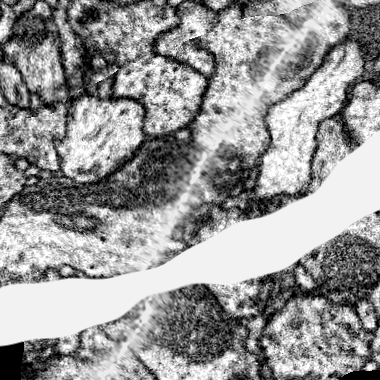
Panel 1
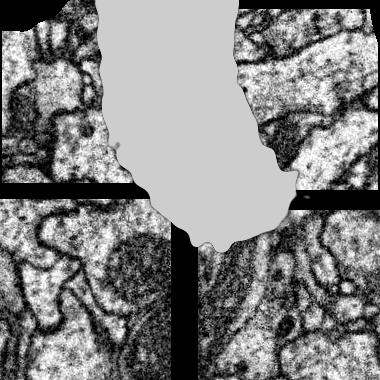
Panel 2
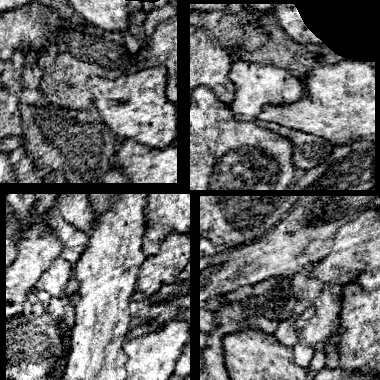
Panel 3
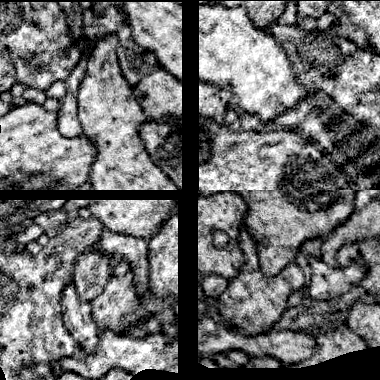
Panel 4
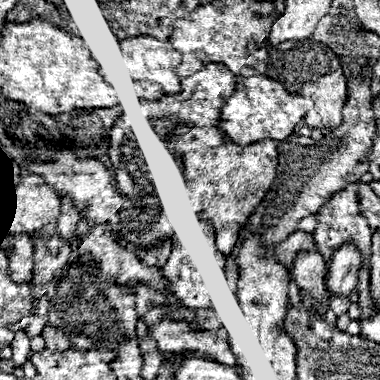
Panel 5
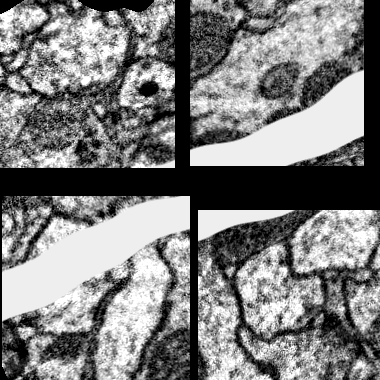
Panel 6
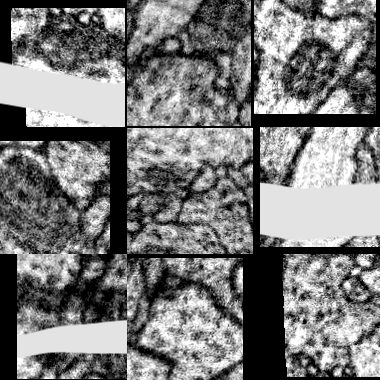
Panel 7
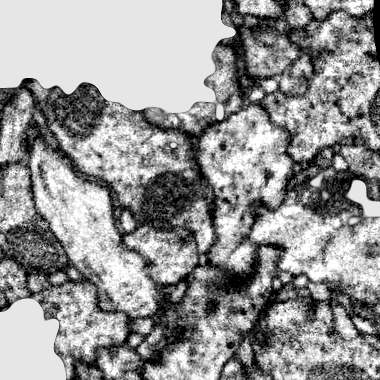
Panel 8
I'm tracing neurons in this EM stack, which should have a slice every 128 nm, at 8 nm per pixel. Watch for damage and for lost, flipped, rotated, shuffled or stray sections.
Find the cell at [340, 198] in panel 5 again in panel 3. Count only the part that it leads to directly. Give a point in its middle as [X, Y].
[39, 247]

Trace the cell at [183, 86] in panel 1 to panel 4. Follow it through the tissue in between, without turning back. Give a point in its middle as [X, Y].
[171, 249]

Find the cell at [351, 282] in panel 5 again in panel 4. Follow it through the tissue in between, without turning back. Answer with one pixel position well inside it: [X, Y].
[68, 123]

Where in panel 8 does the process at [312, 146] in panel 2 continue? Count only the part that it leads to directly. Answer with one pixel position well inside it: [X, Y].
[81, 214]

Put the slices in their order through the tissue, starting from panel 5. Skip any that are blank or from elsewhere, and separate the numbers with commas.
5, 3, 2, 4, 8, 7, 1, 6

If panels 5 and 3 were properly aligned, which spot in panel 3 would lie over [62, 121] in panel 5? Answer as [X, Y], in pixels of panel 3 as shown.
[335, 150]

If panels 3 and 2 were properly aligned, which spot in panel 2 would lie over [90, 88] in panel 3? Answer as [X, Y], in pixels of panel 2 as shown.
[65, 99]

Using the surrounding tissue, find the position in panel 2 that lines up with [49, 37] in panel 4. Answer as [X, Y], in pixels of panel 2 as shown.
[319, 29]

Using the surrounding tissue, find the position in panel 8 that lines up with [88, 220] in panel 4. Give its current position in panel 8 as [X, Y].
[292, 149]

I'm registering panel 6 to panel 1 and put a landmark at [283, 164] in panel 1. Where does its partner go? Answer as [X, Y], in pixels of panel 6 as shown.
[108, 157]

